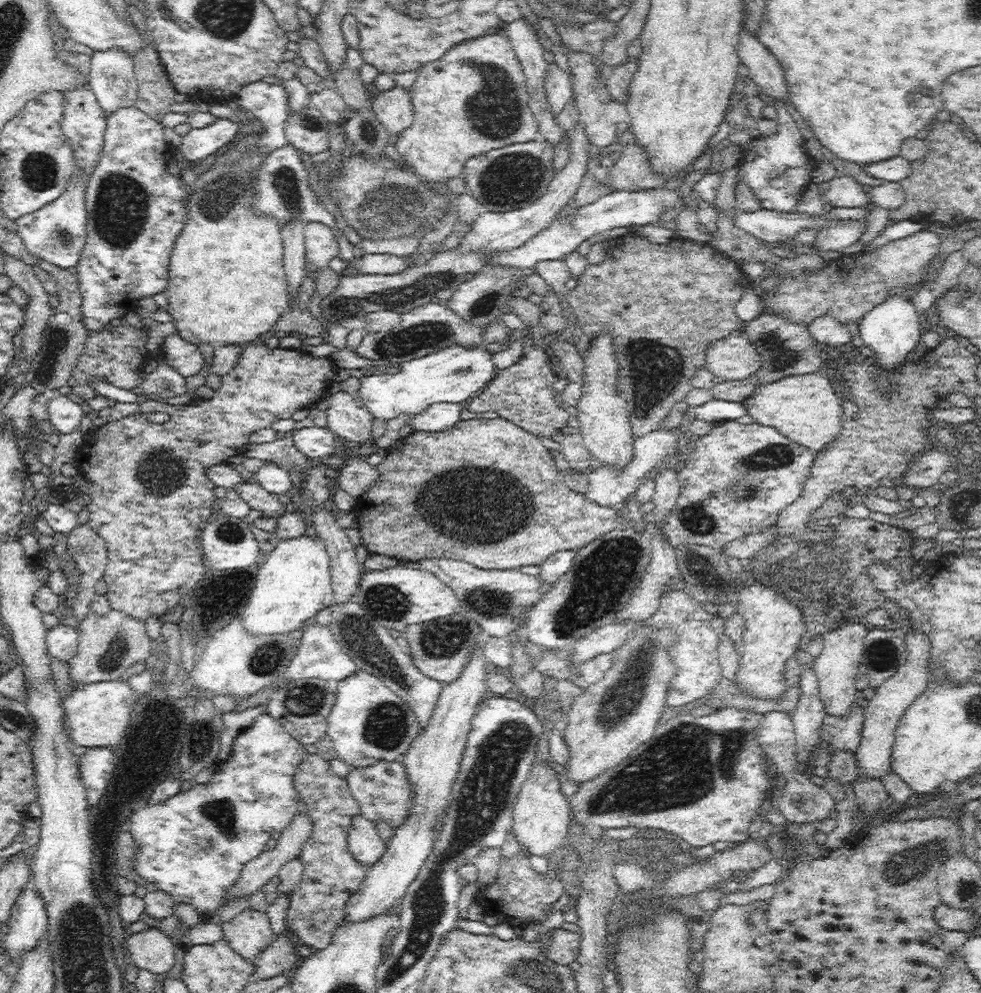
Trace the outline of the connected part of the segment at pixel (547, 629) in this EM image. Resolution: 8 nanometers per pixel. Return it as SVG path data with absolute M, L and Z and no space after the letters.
M654 512L645 515L648 526L644 531L636 531L630 528L618 528L600 536L587 546L578 550L573 561L573 566L562 576L542 598L536 602L526 613L527 622L524 630L528 640L543 650L571 651L575 642L592 632L596 627L601 627L614 622L617 614L628 604L634 590L640 586L646 569L651 562L652 534L656 532Z

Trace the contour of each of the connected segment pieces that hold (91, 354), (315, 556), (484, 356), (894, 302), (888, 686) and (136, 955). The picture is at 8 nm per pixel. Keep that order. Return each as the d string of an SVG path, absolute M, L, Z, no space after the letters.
M116 323L115 332L102 329L89 333L85 348L72 372L75 380L72 392L77 396L75 399L83 403L98 396L96 389L92 387L92 382L96 380L103 380L103 382L126 390L132 390L132 388L139 386L142 380L139 379L138 374L141 372L140 364L144 364L144 360L146 360L148 336L148 328L133 328L121 323Z
M303 534L299 538L281 540L272 552L262 556L262 566L253 580L250 602L245 606L241 619L245 629L252 634L289 634L301 627L302 622L314 617L319 610L334 605L331 583L330 558L326 545L316 538Z
M451 344L422 358L407 360L397 367L365 374L360 379L358 395L374 419L386 421L402 413L411 417L419 415L437 402L465 405L495 377L497 369L492 355L485 344L475 347Z
M890 294L884 302L878 303L862 318L859 325L859 336L863 342L876 352L874 363L885 372L900 368L908 352L914 350L923 338L924 313L917 310L909 297L904 294Z
M907 628L905 636L908 660L906 664L876 690L868 701L864 710L864 724L862 724L862 738L855 750L856 765L858 765L858 779L866 777L882 778L891 770L891 752L895 741L895 730L905 710L924 692L928 684L929 657L931 652L930 637L920 631Z
M143 912L140 917L146 925L151 926L139 933L133 933L126 940L128 948L135 966L146 968L156 974L167 973L174 966L173 939L166 933L156 929L155 918Z

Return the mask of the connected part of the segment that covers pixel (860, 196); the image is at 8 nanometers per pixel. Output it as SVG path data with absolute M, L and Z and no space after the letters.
M835 177L829 183L830 188L822 195L822 199L833 207L867 207L871 204L869 191L852 177Z

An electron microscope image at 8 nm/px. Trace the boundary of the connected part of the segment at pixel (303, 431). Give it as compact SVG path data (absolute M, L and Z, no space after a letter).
M318 425L292 430L296 448L310 460L334 454L337 441L329 427Z

